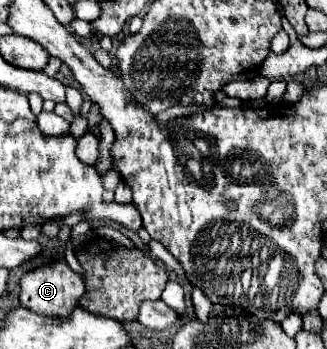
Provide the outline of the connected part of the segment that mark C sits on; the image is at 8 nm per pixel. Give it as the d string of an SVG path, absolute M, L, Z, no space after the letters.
M58 258L48 266L40 266L26 272L20 278L20 286L22 286L20 304L24 308L44 316L58 316L58 318L66 318L78 306L78 298L84 294L84 280L66 264L64 258Z

